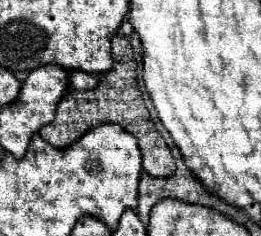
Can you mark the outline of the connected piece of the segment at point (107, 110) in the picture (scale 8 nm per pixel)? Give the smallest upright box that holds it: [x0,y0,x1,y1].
[40,34,176,176]

